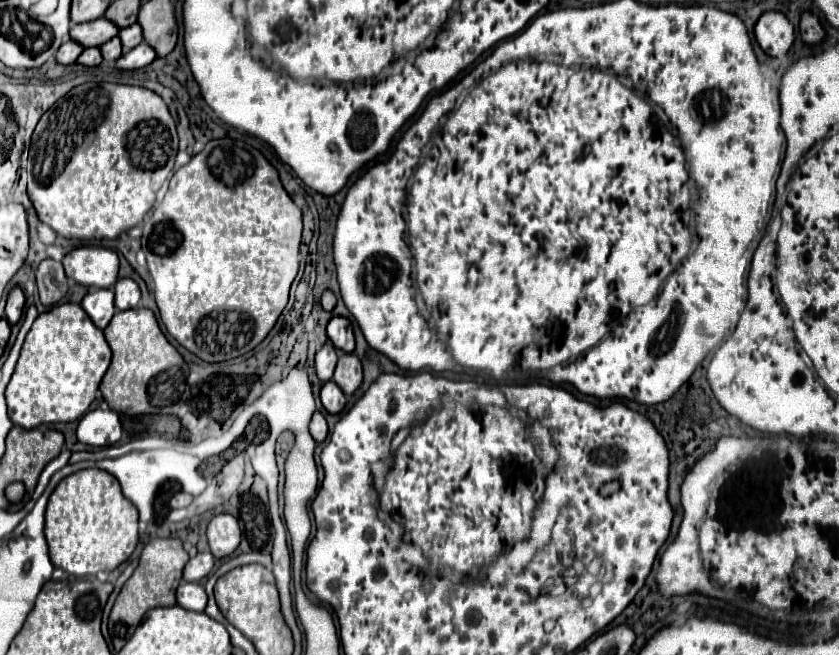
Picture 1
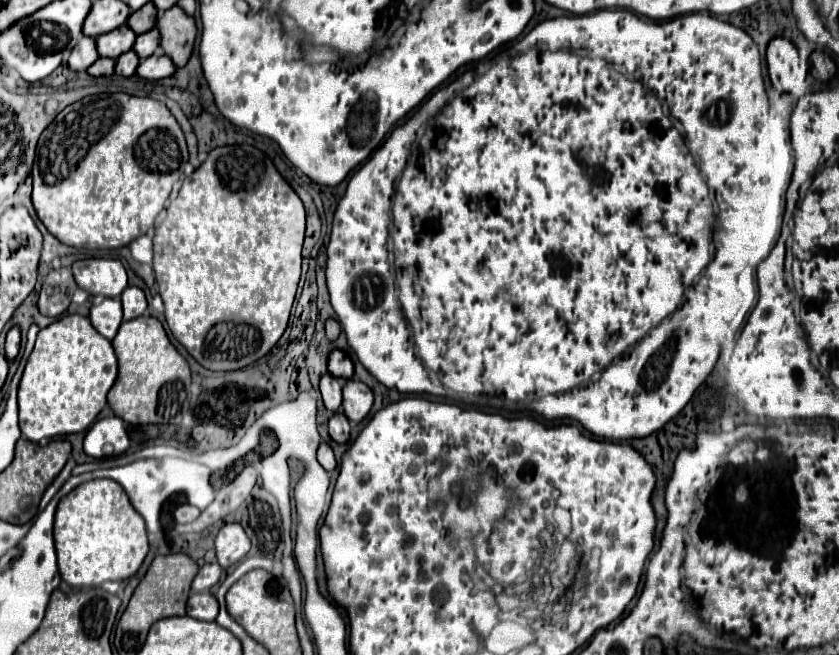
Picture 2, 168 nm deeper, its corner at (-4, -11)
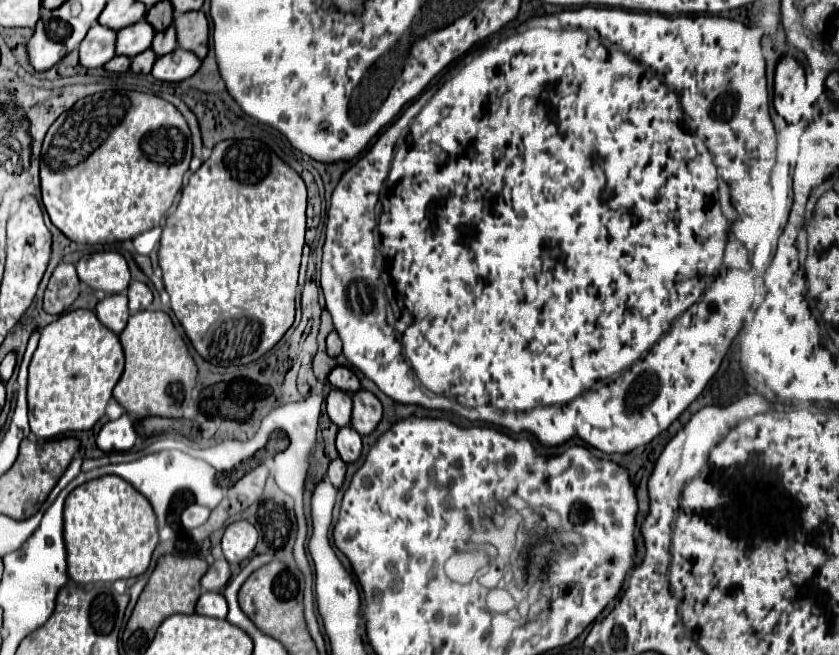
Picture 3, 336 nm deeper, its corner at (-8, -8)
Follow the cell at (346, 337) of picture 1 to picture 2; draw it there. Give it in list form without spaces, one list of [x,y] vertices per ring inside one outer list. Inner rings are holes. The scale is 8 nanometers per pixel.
[[[334,349],[328,357],[328,371],[338,379],[350,379],[354,375],[354,363],[342,349]]]

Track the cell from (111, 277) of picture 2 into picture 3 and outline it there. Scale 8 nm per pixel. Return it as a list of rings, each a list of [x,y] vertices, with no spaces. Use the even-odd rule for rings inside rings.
[[[94,252],[80,258],[76,264],[78,278],[94,290],[108,294],[120,294],[128,288],[130,270],[122,254],[118,252]]]

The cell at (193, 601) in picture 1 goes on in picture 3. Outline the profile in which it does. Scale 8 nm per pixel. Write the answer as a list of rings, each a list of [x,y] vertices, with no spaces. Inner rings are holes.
[[[204,592],[196,604],[196,612],[212,618],[226,618],[228,604],[222,592]]]

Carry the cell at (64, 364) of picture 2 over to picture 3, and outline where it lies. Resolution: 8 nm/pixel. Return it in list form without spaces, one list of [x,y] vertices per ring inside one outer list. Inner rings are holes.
[[[72,310],[48,324],[30,362],[28,416],[38,438],[62,432],[90,430],[106,410],[112,388],[124,370],[124,352],[118,336],[108,330],[92,310]]]

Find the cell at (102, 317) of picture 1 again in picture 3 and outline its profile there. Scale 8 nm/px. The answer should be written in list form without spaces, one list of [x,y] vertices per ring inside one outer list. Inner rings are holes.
[[[124,292],[112,294],[104,300],[100,300],[96,306],[96,316],[106,328],[120,334],[128,322],[128,298],[126,298],[126,294]]]

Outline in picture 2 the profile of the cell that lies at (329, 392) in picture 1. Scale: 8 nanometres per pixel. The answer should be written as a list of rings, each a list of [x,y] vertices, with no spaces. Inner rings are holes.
[[[342,411],[334,413],[328,421],[328,431],[330,431],[330,437],[338,443],[346,443],[348,437],[350,437],[350,421],[346,419],[346,415]]]

